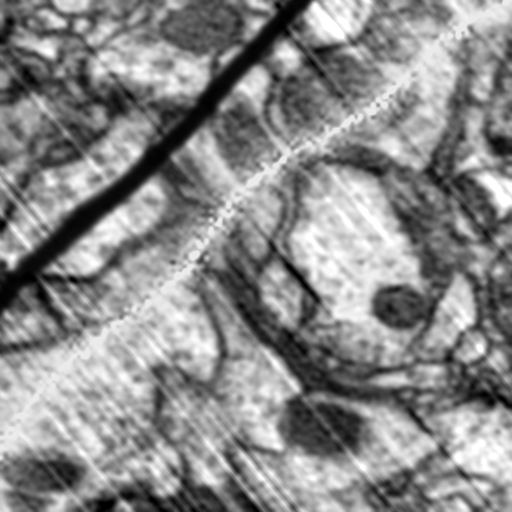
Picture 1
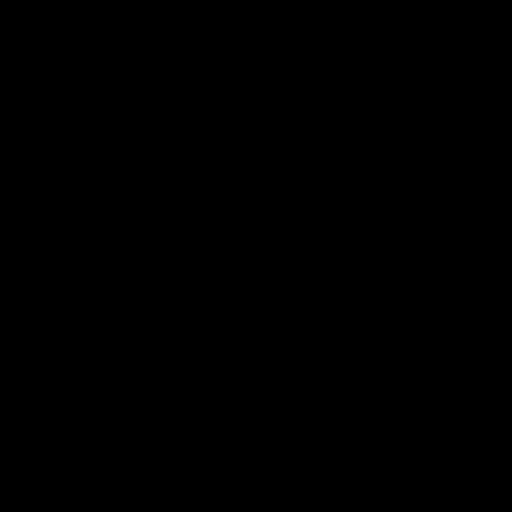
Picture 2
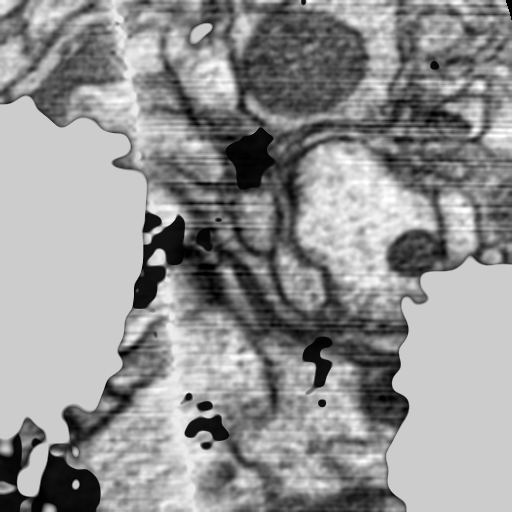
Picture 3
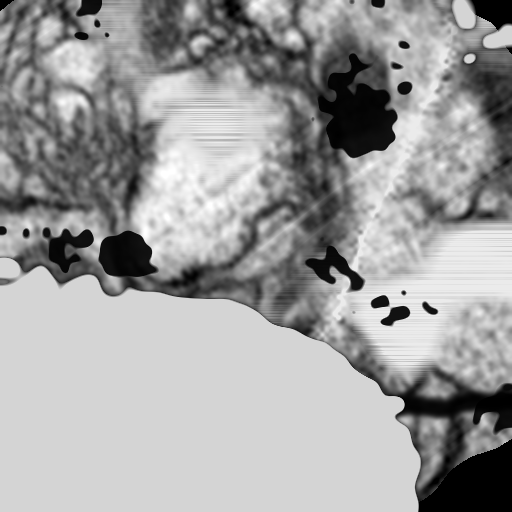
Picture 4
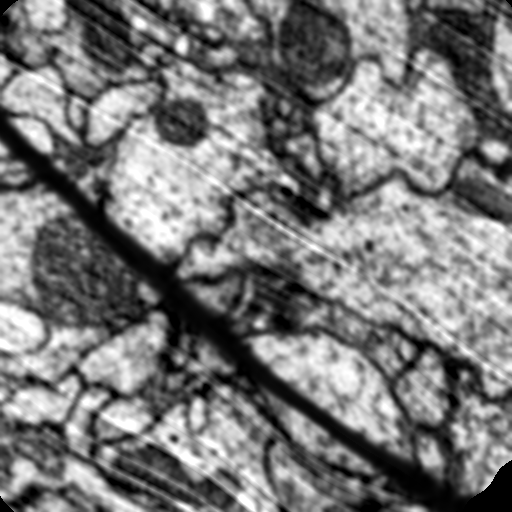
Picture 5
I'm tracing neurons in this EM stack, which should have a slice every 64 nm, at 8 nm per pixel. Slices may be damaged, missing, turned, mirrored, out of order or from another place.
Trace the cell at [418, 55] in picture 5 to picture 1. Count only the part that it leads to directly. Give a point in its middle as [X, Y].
[253, 389]

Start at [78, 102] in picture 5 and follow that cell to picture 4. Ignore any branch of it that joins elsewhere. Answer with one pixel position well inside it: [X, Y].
[121, 107]

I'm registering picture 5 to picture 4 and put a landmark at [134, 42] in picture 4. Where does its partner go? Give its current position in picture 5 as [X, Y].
[85, 65]

